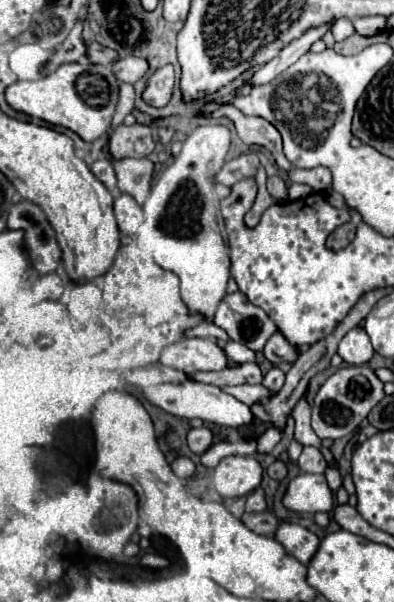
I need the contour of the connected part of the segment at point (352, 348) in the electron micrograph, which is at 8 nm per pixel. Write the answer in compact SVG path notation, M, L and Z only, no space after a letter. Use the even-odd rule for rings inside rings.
M362 326L352 328L352 330L340 340L338 354L342 356L342 360L344 360L346 364L352 364L352 366L366 364L366 362L374 356L374 350L372 350L372 344L370 344L370 338L368 338L366 330L364 330Z

